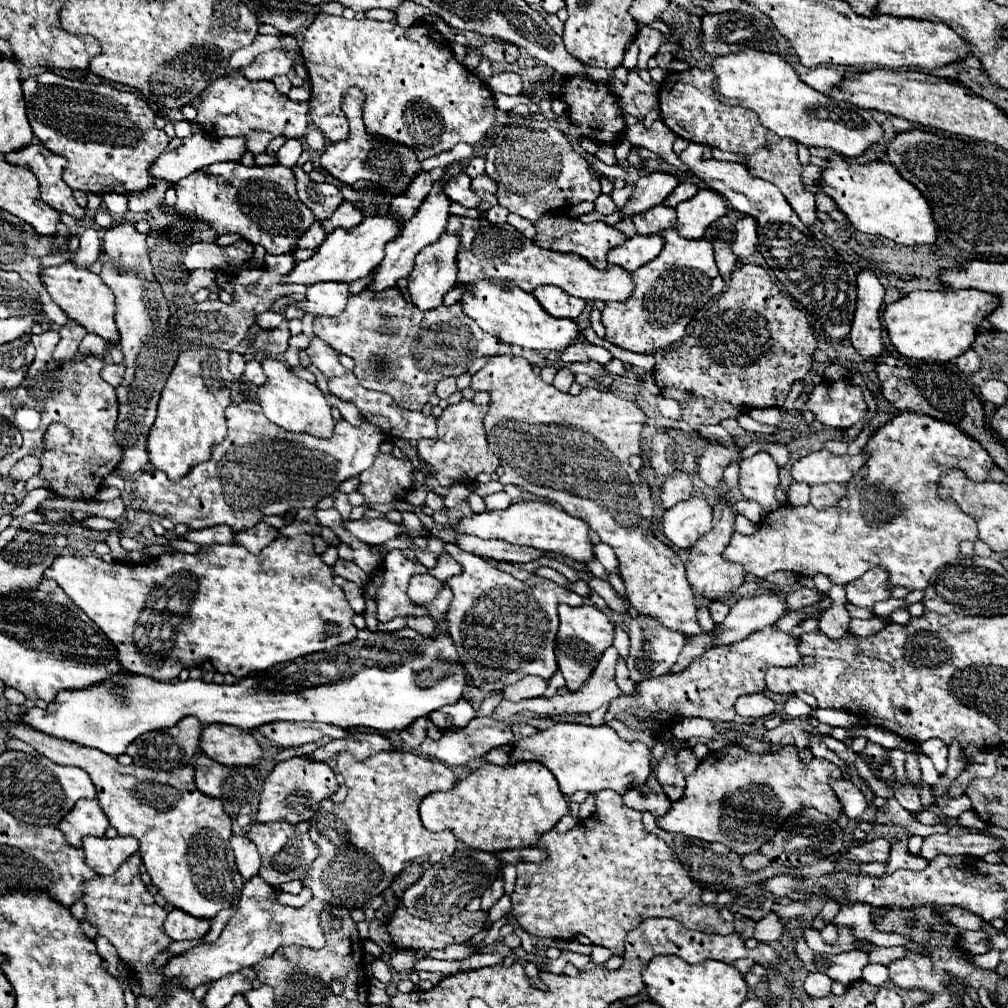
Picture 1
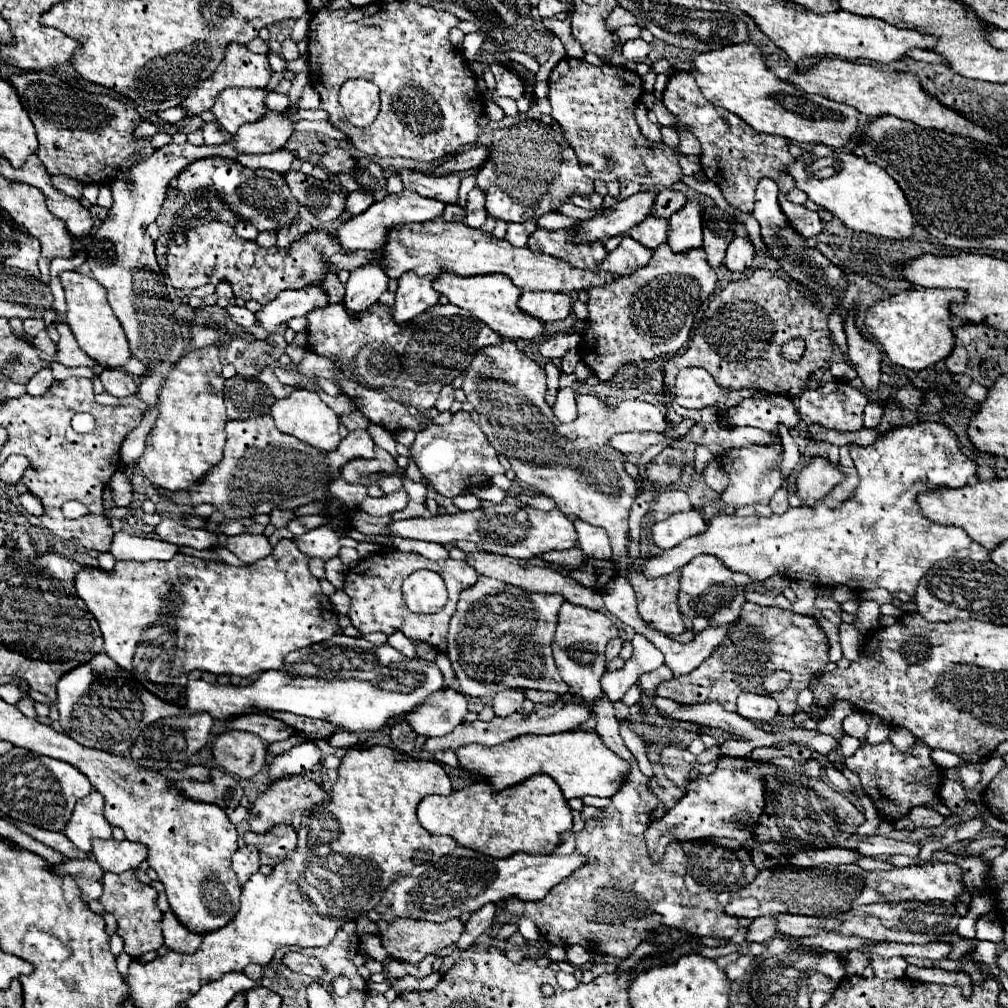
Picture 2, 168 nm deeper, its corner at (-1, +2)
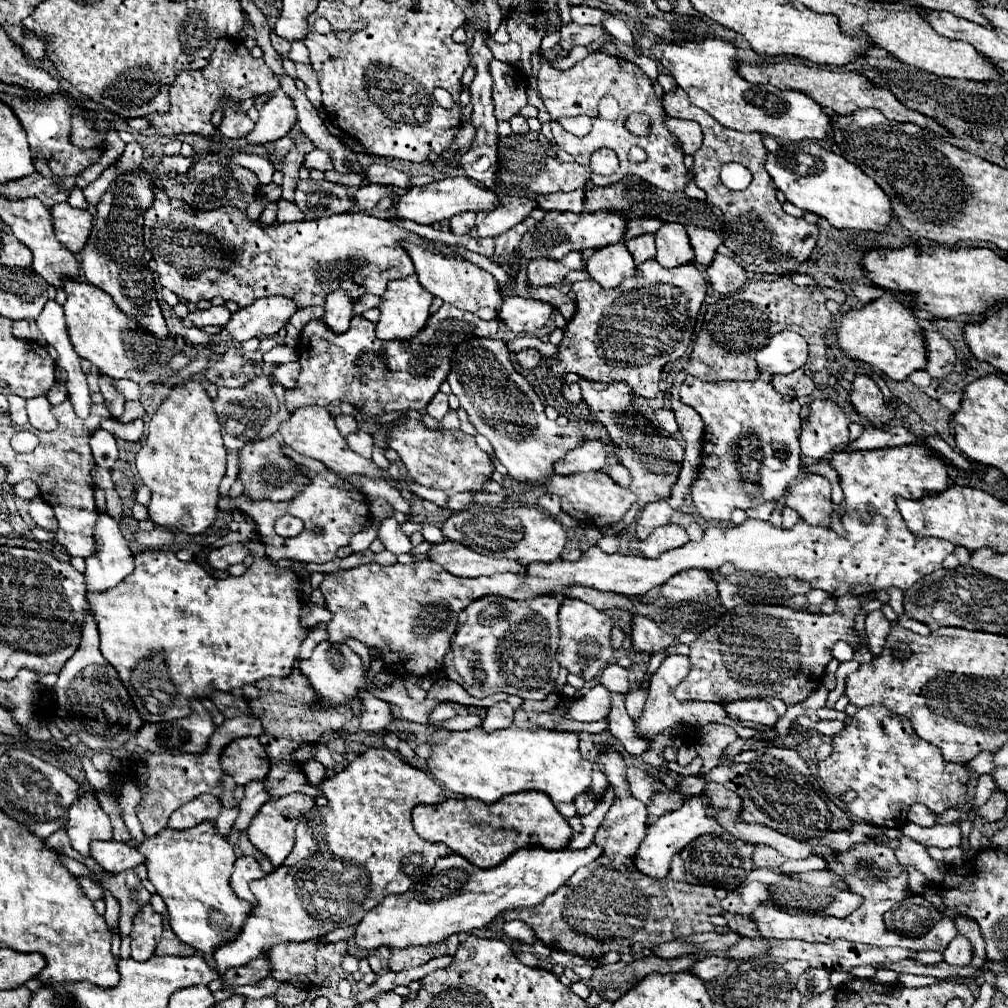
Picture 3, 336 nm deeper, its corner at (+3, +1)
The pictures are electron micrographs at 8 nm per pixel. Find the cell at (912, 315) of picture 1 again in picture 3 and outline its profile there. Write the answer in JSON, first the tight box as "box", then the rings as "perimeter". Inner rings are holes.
{"box":[837,293,927,381],"perimeter":[[[883,293],[873,303],[847,311],[837,325],[837,347],[843,351],[845,357],[853,361],[863,361],[883,371],[893,381],[901,381],[913,371],[925,369],[927,363],[925,341],[921,335],[921,327],[913,317],[911,299],[897,299],[897,295],[893,293]]]}

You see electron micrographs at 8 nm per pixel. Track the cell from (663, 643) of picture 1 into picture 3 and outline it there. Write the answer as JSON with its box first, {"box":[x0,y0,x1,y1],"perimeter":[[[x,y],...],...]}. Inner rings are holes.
{"box":[567,685,611,721],"perimeter":[[[595,685],[581,699],[567,707],[567,717],[575,721],[601,721],[607,719],[611,709],[611,693],[603,685]]]}

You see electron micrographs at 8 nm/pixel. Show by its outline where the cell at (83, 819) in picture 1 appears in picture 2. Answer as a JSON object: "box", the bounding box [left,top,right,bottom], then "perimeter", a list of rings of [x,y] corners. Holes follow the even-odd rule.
{"box":[63,790,111,854],"perimeter":[[[97,790],[75,804],[73,816],[67,822],[63,834],[87,854],[91,852],[93,838],[111,838],[111,824],[103,816],[103,796]]]}

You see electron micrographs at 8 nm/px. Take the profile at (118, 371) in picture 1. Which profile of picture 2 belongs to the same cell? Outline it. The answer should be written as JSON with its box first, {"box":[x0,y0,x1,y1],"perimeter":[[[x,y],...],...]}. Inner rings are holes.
{"box":[99,368,137,396],"perimeter":[[[111,368],[111,370],[103,370],[99,374],[101,384],[105,386],[105,390],[113,396],[131,396],[137,390],[137,382],[133,376],[129,376],[125,370],[121,368]]]}

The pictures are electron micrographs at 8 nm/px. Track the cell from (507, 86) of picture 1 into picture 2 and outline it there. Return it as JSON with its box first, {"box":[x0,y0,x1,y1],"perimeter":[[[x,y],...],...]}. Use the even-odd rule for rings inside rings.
{"box":[491,64,525,100],"perimeter":[[[491,64],[491,72],[495,74],[495,90],[493,90],[493,94],[509,96],[509,98],[517,100],[525,92],[523,80],[515,72],[507,70],[503,64]]]}

